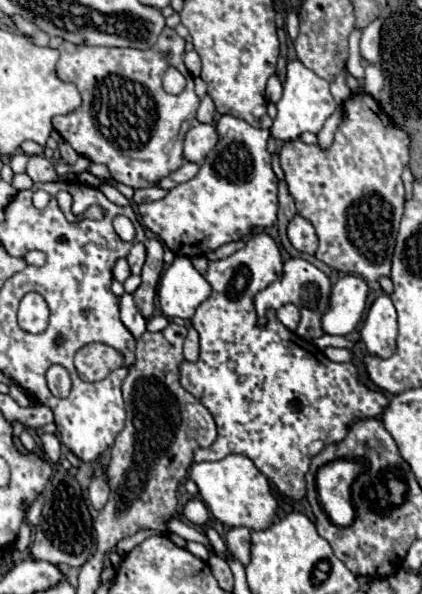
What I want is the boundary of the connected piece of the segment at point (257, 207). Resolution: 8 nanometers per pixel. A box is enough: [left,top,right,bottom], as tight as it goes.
[138,115,278,257]

